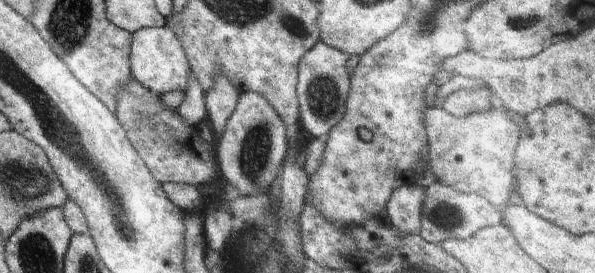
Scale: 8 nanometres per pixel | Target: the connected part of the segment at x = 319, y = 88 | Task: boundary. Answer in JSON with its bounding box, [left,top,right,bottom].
[297,40,350,139]

